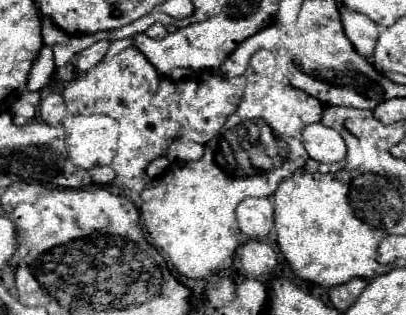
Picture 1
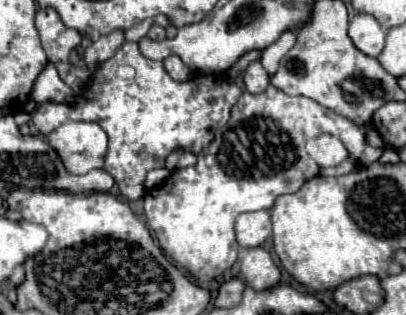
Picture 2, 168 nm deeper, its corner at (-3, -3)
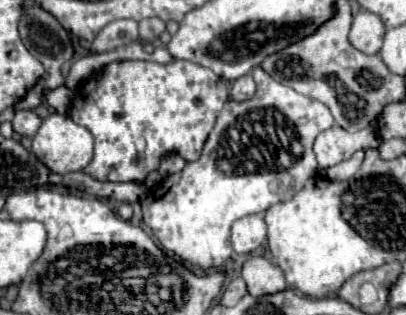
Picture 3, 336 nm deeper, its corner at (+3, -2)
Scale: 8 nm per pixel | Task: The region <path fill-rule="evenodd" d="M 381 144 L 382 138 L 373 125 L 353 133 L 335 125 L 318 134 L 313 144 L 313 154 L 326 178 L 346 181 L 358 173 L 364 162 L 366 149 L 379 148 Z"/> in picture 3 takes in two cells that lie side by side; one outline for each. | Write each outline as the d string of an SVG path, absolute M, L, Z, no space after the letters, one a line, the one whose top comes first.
M335 125L318 134L313 144L313 154L322 171L348 160L357 150L379 148L381 144L382 138L376 133L373 125L353 133Z
M366 149L357 150L348 160L340 162L337 166L322 170L321 173L332 181L349 180L349 178L354 177L354 174L358 173L362 162L364 162L365 155Z

